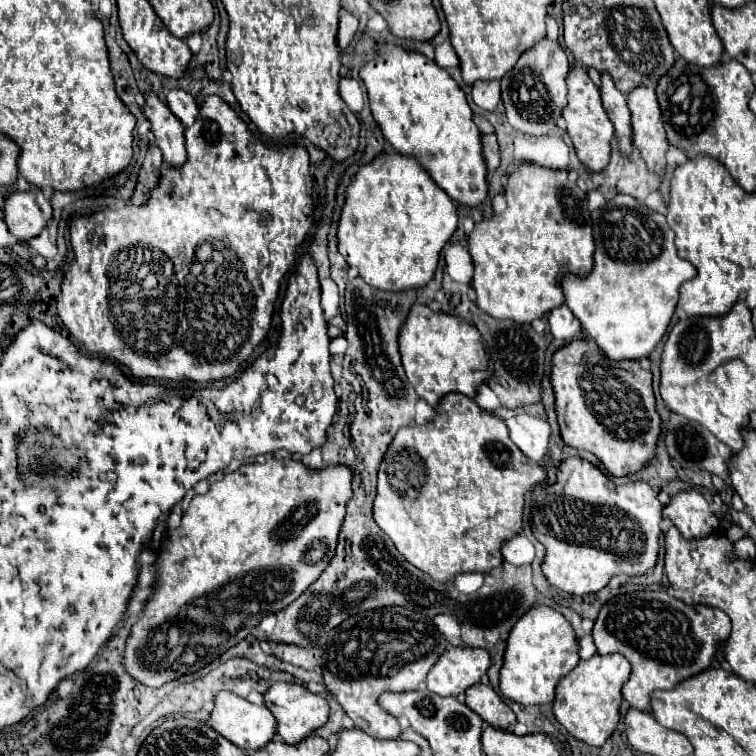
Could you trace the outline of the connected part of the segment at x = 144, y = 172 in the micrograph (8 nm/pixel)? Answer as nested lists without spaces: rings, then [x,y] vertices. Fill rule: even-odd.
[[[150,145],[148,155],[140,167],[140,175],[138,175],[138,185],[132,197],[132,203],[136,207],[144,207],[148,203],[150,191],[158,185],[160,179],[160,167],[162,167],[162,151],[156,145]]]

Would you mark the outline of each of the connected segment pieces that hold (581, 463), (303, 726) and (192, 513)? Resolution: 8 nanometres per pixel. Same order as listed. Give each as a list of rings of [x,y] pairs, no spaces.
[[[570,457],[562,463],[558,481],[554,485],[536,487],[532,499],[532,533],[546,547],[542,571],[552,587],[570,595],[588,595],[604,589],[610,579],[620,573],[646,575],[656,567],[664,503],[658,501],[658,493],[648,483],[638,481],[630,485],[614,485],[608,475],[590,461]]]
[[[276,683],[266,691],[264,697],[266,697],[266,707],[274,713],[276,721],[278,721],[278,735],[288,745],[300,743],[304,737],[314,735],[316,729],[320,729],[322,725],[328,723],[328,717],[330,717],[328,699],[324,695],[310,693],[306,687],[302,687],[298,683]]]
[[[266,459],[264,463],[242,465],[238,471],[226,473],[220,481],[210,485],[208,493],[194,495],[194,499],[190,501],[190,507],[182,515],[180,527],[170,529],[168,531],[168,537],[170,537],[168,543],[162,543],[162,547],[160,547],[162,553],[160,553],[156,591],[148,599],[146,609],[144,609],[144,617],[132,627],[132,633],[130,633],[128,643],[126,643],[124,665],[126,665],[128,673],[136,681],[142,681],[144,685],[160,687],[160,685],[164,685],[164,683],[168,683],[180,675],[198,671],[204,665],[212,663],[216,657],[220,657],[226,649],[230,649],[236,643],[240,643],[242,639],[246,639],[246,635],[250,635],[250,631],[266,615],[278,613],[278,611],[286,609],[294,599],[298,599],[302,595],[302,591],[308,589],[322,575],[322,571],[328,567],[328,563],[336,555],[336,543],[338,543],[338,533],[340,533],[344,515],[346,515],[346,503],[352,499],[352,475],[354,473],[350,471],[348,465],[326,465],[322,469],[310,469],[310,467],[302,465],[302,461],[296,461],[296,459],[282,459],[282,461]]]

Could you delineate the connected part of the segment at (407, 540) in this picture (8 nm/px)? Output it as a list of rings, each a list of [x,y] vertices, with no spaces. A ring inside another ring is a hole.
[[[450,393],[450,397],[446,397],[446,401],[442,401],[442,405],[436,409],[436,417],[424,425],[410,425],[410,427],[402,427],[382,465],[378,471],[378,495],[374,501],[374,521],[378,523],[378,527],[394,541],[396,549],[406,557],[408,563],[412,563],[414,567],[418,567],[420,571],[428,573],[434,581],[440,583],[450,583],[454,581],[456,575],[460,573],[470,573],[470,571],[478,571],[478,573],[490,573],[492,569],[498,569],[502,565],[502,553],[500,547],[504,541],[512,539],[516,533],[522,531],[522,513],[524,513],[524,493],[530,491],[534,485],[546,483],[546,469],[542,465],[534,465],[528,461],[528,457],[524,457],[524,453],[512,443],[510,435],[508,435],[508,427],[504,425],[504,421],[488,411],[484,411],[474,399],[470,397],[462,397],[460,393]]]

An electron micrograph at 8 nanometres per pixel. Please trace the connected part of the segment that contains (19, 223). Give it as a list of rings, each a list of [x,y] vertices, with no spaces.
[[[30,189],[26,193],[12,193],[4,201],[4,221],[10,233],[20,241],[28,243],[38,237],[46,223],[52,219],[52,205],[42,191]]]

